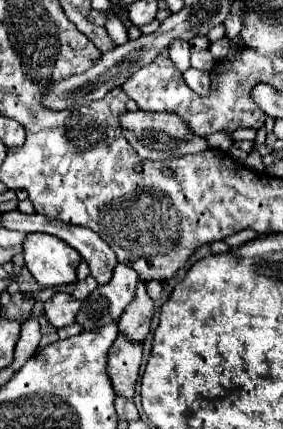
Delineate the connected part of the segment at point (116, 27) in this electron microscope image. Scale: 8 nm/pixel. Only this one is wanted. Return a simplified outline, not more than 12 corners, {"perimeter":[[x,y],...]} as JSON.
{"perimeter":[[109,17],[105,29],[115,45],[127,41],[127,29],[117,17]]}

